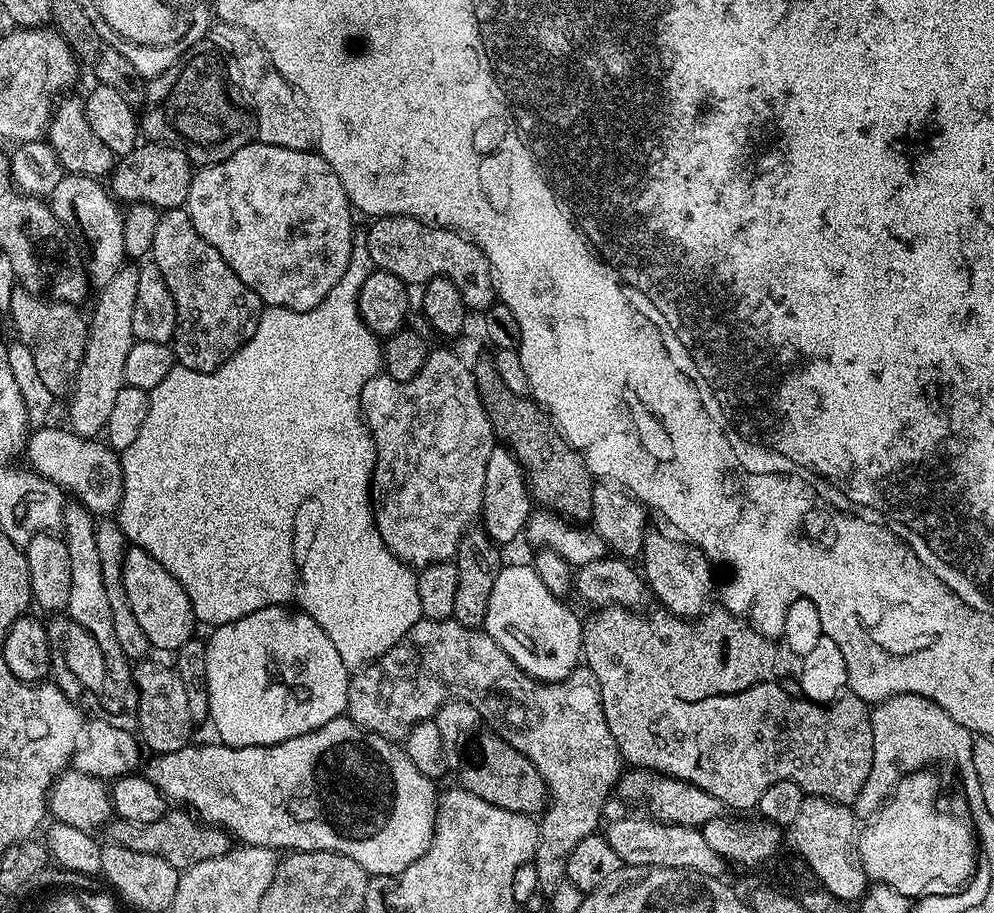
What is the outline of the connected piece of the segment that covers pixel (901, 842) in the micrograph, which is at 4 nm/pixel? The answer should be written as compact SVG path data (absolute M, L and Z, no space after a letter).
M919 770L901 777L879 812L863 825L858 836L860 864L869 881L890 887L904 896L951 896L960 891L976 871L977 840L966 815L966 803L960 798L952 801L943 796L939 780L930 772L933 771Z

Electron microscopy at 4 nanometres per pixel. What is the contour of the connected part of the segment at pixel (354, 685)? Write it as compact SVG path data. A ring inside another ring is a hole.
M421 618L413 628L401 638L392 649L386 654L382 654L380 659L372 661L371 664L365 664L363 668L353 671L348 681L348 710L347 717L353 720L358 727L364 728L367 732L373 732L379 736L385 736L387 740L396 742L407 736L413 724L430 720L435 717L437 710L443 706L448 700L465 700L470 702L470 706L474 706L478 710L478 714L482 717L483 723L487 725L496 735L501 736L510 746L514 746L514 750L518 750L526 758L530 758L530 762L538 770L538 774L544 780L544 784L548 788L550 797L550 807L539 817L540 841L536 847L536 855L534 863L538 870L538 882L540 883L539 891L544 894L551 894L558 885L565 883L566 880L566 862L570 862L570 853L574 851L574 846L578 846L578 842L582 842L582 838L593 835L597 831L596 828L600 824L600 811L604 808L604 803L608 800L608 795L613 795L614 789L617 787L618 781L622 775L622 757L618 746L614 742L614 734L610 734L610 726L606 726L606 714L602 710L602 702L600 701L600 692L598 691L598 682L594 678L594 674L586 666L577 666L575 670L567 673L557 684L539 684L535 675L523 672L514 661L510 658L510 654L506 654L506 650L502 650L502 646L498 646L498 642L494 642L494 638L489 636L487 631L478 628L467 628L462 626L457 620L425 620Z

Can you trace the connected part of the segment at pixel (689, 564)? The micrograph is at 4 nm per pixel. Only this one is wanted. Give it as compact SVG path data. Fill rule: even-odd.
M654 530L646 532L642 553L643 579L651 595L660 599L659 607L663 611L670 613L671 616L685 618L702 616L709 607L708 599L714 596L714 584L712 588L714 565L701 548L675 535L672 536L667 536L664 532L654 532Z

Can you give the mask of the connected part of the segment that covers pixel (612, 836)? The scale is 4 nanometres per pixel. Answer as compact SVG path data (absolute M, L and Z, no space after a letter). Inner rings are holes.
M624 816L621 820L612 820L608 824L608 832L606 831L606 838L610 842L610 846L614 846L614 852L618 854L621 865L627 866L633 864L634 866L662 866L663 868L686 868L689 872L701 872L704 876L718 876L723 877L725 875L724 868L726 868L726 862L721 858L714 850L710 850L710 842L706 842L703 831L700 828L687 828L681 824L664 824L660 820L653 820L651 818L643 818L639 820L636 816Z

